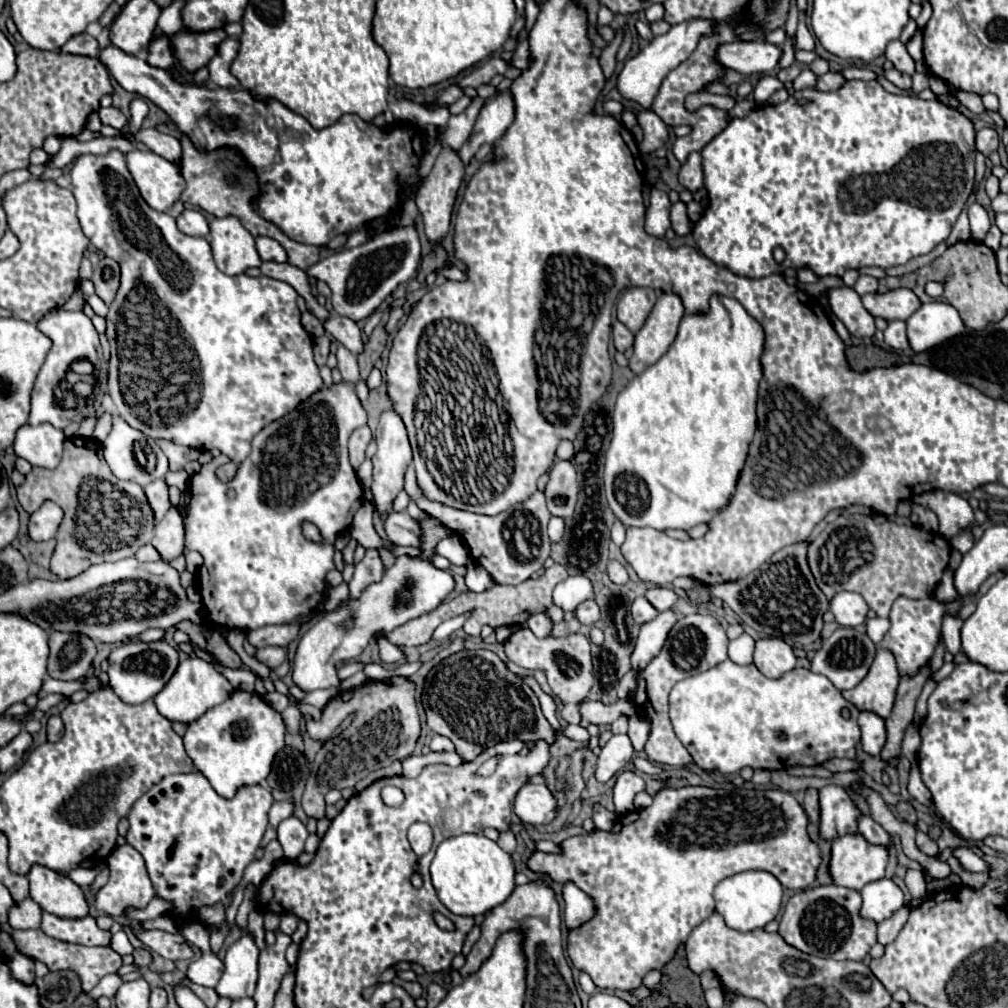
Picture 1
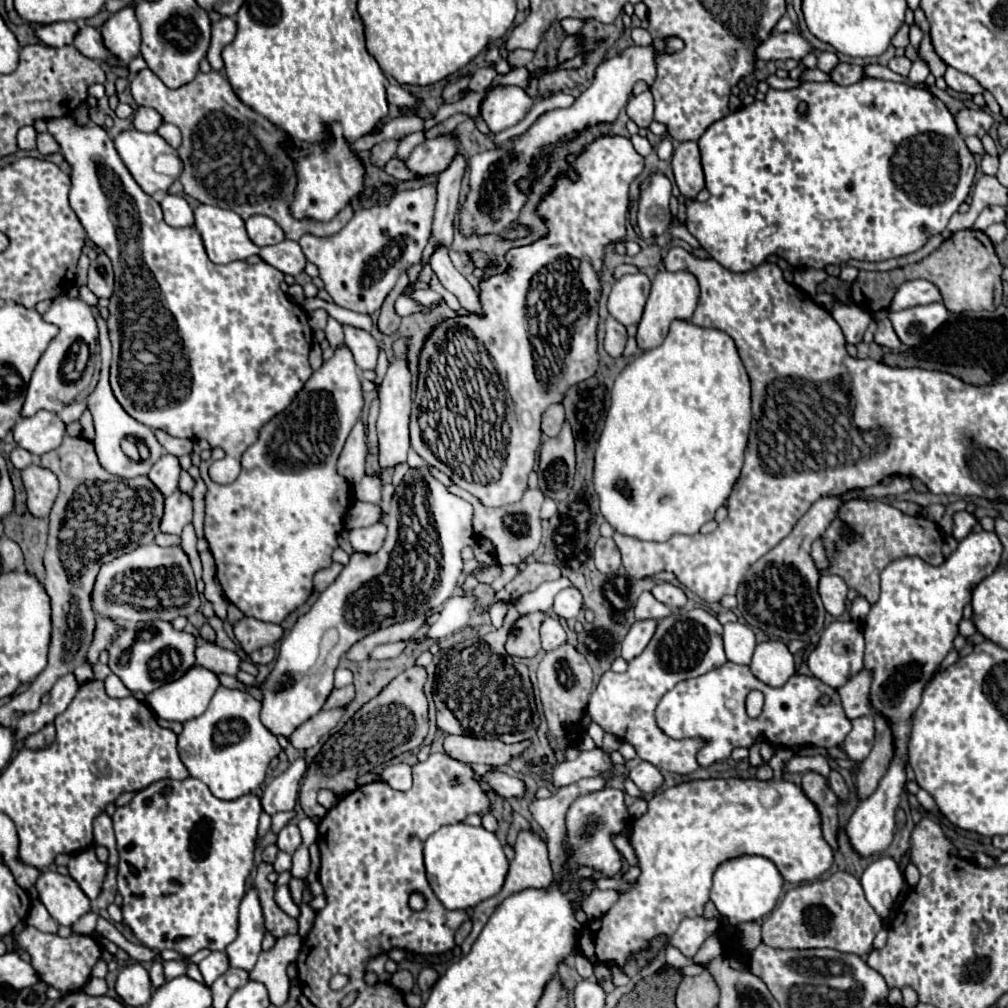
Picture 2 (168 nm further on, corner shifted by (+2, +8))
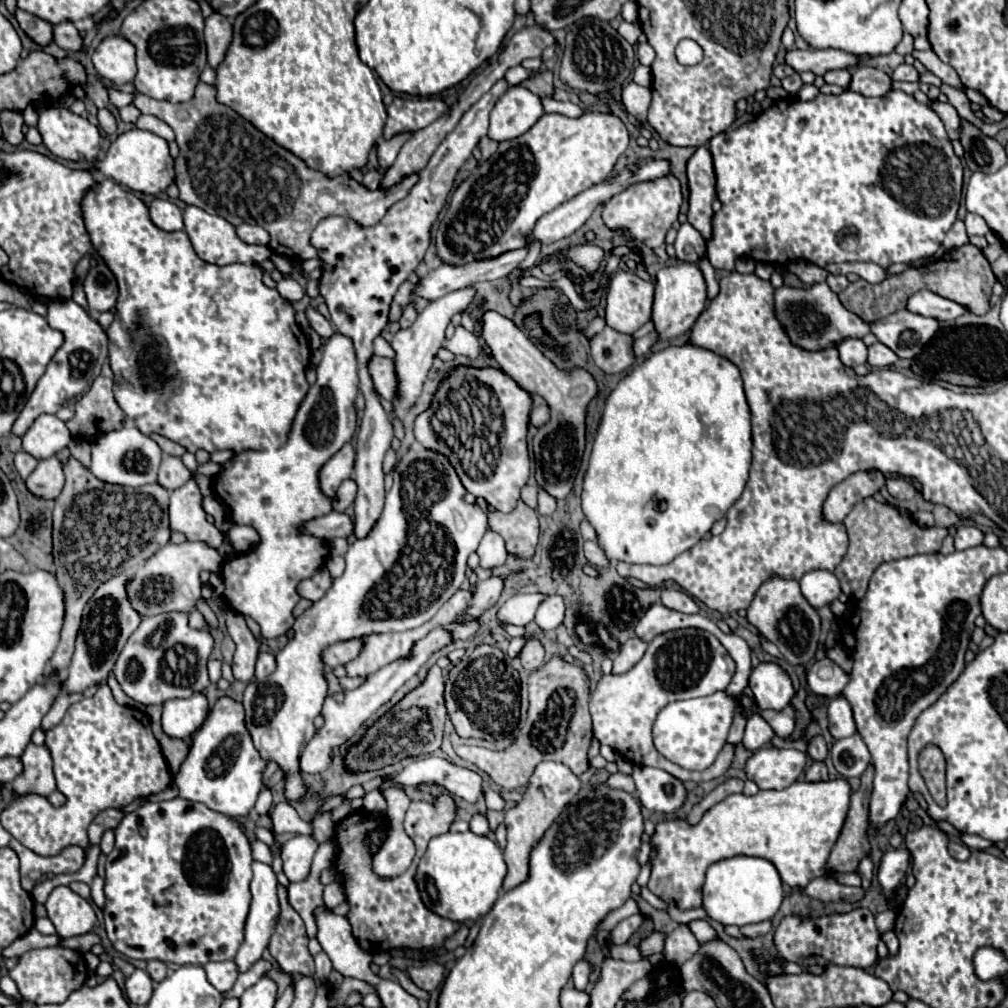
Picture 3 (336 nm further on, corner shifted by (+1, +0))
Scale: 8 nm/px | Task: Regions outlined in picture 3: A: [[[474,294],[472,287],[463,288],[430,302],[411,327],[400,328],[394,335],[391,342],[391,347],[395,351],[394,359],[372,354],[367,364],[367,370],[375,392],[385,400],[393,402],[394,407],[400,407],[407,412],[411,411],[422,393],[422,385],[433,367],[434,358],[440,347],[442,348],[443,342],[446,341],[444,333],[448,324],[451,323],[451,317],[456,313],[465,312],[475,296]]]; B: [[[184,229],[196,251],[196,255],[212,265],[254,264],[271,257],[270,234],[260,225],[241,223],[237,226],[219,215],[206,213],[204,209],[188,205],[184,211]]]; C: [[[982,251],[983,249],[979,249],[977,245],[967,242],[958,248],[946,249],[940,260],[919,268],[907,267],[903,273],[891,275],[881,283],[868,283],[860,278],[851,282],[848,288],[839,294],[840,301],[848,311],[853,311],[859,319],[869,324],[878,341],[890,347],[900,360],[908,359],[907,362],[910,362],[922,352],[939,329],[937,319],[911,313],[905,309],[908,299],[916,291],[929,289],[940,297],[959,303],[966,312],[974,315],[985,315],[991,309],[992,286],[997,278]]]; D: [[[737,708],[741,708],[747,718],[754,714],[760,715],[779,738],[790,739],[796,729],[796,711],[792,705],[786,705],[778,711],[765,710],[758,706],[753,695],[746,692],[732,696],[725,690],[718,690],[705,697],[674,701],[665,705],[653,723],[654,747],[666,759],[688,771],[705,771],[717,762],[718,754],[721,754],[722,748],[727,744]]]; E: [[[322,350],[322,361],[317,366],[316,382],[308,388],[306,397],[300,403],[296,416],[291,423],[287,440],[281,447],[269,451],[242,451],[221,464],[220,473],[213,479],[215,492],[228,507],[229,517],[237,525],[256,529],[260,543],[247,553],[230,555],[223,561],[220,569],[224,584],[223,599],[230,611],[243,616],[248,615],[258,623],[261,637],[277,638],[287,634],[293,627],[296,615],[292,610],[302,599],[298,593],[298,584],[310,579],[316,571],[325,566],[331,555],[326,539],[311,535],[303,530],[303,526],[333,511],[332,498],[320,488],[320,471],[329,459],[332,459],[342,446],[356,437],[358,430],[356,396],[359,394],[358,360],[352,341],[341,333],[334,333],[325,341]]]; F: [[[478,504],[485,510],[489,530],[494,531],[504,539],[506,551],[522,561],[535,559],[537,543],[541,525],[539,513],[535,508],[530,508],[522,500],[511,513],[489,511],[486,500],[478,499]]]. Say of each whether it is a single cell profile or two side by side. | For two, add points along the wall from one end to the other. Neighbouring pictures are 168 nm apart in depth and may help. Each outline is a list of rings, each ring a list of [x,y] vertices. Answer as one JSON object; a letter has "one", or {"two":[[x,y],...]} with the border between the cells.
{"A":{"two":[[393,359],[393,373],[396,381],[393,401]]},"B":{"two":[[236,226],[235,231],[245,242],[268,246]]},"C":{"two":[[904,309],[896,310],[869,324]]},"D":"one","E":"one","F":"one"}

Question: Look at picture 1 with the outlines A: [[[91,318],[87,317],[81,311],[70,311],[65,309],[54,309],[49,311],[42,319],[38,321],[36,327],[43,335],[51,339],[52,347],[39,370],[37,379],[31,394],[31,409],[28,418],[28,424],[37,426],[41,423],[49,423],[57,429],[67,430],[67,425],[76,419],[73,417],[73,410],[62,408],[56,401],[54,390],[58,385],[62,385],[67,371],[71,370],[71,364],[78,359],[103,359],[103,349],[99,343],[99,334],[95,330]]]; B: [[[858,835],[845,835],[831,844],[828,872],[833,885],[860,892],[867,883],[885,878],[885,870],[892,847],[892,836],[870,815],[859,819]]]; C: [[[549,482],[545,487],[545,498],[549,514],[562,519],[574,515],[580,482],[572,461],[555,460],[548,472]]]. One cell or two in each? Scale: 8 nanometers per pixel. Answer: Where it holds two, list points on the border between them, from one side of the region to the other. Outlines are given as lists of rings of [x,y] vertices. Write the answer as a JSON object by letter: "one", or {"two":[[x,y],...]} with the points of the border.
{"A":"one","B":{"two":[[860,834],[869,843],[884,846],[888,850]]},"C":"one"}

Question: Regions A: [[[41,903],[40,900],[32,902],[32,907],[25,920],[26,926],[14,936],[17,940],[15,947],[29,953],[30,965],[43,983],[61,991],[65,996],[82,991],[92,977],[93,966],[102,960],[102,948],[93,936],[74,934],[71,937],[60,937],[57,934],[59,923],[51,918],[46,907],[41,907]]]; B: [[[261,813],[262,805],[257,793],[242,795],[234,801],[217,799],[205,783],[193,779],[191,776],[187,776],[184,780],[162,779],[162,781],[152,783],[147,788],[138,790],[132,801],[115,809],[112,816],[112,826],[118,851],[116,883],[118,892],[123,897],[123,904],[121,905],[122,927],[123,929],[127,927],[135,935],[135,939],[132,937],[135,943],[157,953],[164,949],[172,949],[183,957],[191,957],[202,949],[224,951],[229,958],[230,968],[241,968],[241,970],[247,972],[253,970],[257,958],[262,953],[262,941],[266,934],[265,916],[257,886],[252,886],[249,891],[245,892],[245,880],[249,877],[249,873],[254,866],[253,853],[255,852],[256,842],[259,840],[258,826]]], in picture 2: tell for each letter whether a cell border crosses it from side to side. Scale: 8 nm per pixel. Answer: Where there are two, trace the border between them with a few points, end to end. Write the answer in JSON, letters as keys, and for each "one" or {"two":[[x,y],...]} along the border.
{"A":{"two":[[26,925],[29,924],[39,930],[56,934]]},"B":{"two":[[246,892],[238,906],[236,936],[224,950]]}}

